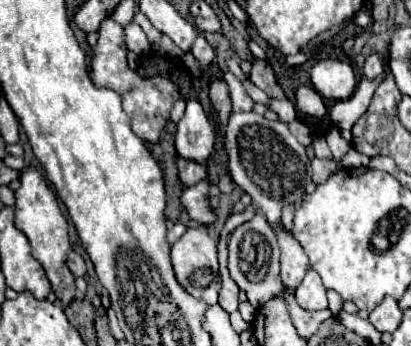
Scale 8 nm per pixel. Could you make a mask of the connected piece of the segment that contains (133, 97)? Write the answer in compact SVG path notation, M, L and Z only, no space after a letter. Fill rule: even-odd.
M106 17L98 31L98 43L94 47L92 55L92 83L96 87L106 87L116 91L122 97L122 107L132 119L132 131L148 141L156 143L170 119L172 105L178 97L178 87L168 77L140 77L136 71L132 71L126 63L126 43L124 43L124 27L114 23L110 17Z

